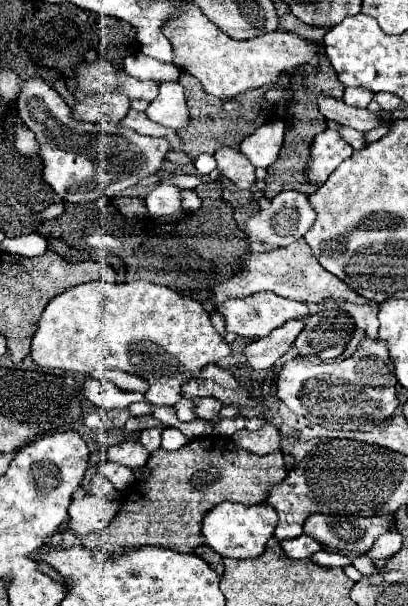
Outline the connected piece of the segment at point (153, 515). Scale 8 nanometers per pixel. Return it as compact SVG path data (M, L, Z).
M213 434L189 440L181 450L175 452L167 452L163 448L153 452L147 460L147 468L151 470L149 478L135 482L123 492L123 508L107 530L83 538L63 532L63 544L59 548L83 544L91 550L115 556L125 548L151 544L171 548L175 552L193 552L203 544L201 520L207 510L225 500L245 506L261 504L267 488L287 476L281 452L259 456L239 448L231 438Z

